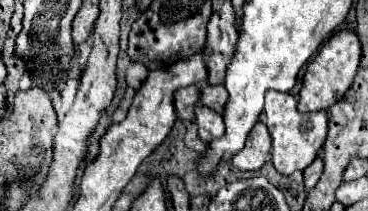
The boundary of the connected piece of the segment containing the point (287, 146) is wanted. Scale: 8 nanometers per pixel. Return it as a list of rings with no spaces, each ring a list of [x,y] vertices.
[[[269,90],[269,94],[265,94],[265,124],[273,138],[271,160],[279,174],[289,176],[295,170],[305,170],[305,166],[309,166],[309,162],[317,158],[327,138],[327,120],[327,110],[301,114],[297,110],[297,98],[293,94],[283,94],[275,90]]]

